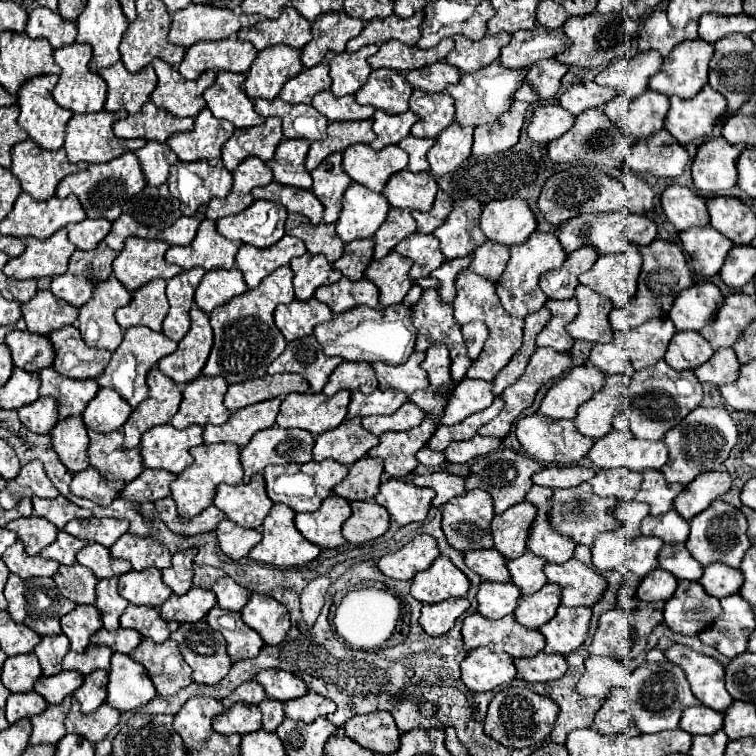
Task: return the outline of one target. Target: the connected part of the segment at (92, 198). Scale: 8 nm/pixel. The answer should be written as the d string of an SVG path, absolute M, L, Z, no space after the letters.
M123 153L121 157L109 161L109 163L101 163L101 165L89 165L85 171L73 173L67 179L63 179L57 187L57 197L67 197L67 195L77 195L87 217L91 219L107 219L107 221L115 221L121 215L121 207L127 203L127 199L135 193L139 193L143 187L147 185L143 169L139 165L139 159L135 153Z

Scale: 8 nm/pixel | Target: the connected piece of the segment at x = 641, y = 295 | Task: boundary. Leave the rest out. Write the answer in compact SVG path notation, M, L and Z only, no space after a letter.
M655 239L651 245L641 247L639 253L643 257L643 267L641 267L641 275L639 275L639 289L637 289L637 295L631 299L631 303L627 305L631 327L637 327L653 317L667 317L677 293L693 285L685 255L681 253L681 249L677 245L663 241L663 239Z

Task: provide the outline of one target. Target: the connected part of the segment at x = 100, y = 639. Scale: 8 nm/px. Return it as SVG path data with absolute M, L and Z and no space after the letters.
M119 627L117 631L99 629L97 633L91 635L91 643L95 643L95 645L107 645L107 647L111 647L117 653L129 655L135 647L139 647L141 633L137 633L135 629L123 629L123 627Z

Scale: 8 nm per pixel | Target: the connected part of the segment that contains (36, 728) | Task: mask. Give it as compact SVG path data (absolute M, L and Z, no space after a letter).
M65 697L61 705L49 705L43 713L31 717L33 733L31 733L31 745L51 743L55 745L65 735L65 715L71 709L71 697Z

